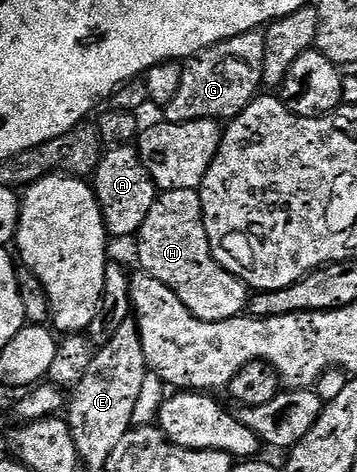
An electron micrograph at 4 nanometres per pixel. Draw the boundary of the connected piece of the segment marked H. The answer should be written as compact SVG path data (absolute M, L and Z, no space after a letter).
M179 188L160 192L136 233L135 243L140 270L165 283L195 318L221 322L246 312L251 298L248 286L225 271L212 255L198 190Z

